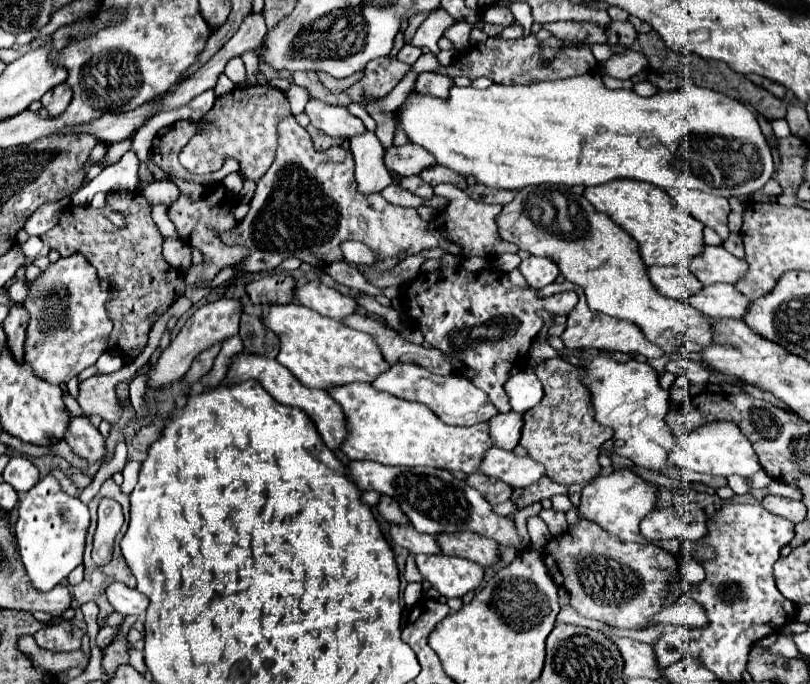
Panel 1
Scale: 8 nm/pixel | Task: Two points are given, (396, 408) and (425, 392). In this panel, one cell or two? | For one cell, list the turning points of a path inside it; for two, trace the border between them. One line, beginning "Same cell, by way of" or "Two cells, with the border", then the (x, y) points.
Two cells, with the border (371, 383), (375, 389), (390, 393), (395, 397), (399, 397), (399, 399), (426, 405), (447, 425), (471, 426), (477, 423), (488, 422)

